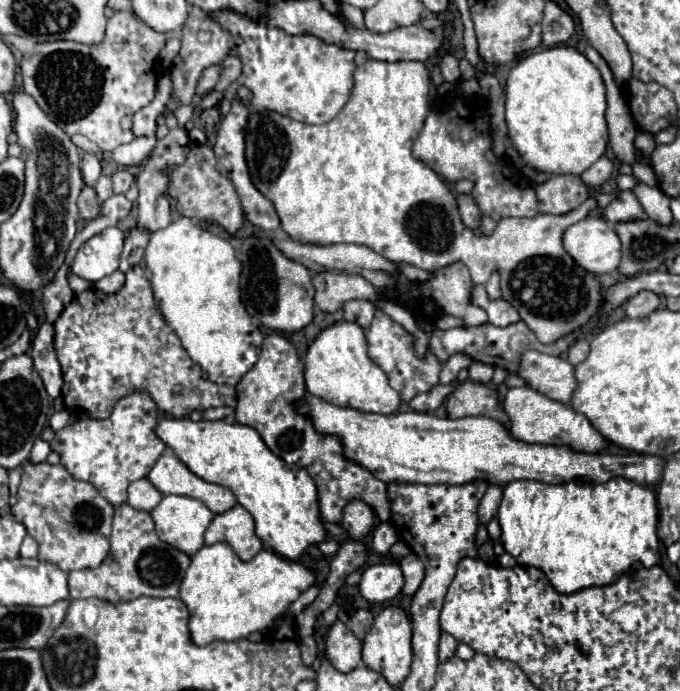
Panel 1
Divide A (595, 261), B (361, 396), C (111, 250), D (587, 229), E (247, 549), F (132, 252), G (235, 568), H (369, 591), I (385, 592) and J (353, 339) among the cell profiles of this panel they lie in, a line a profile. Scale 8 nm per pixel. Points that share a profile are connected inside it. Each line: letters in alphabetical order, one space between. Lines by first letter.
A D
B J
C
E
F
G
H I

